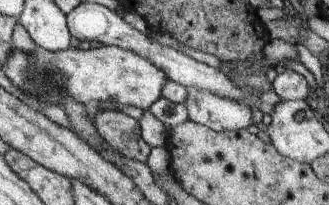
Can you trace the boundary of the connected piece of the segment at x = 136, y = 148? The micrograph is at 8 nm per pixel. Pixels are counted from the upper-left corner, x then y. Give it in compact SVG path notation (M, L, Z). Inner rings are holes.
M107 110L98 112L93 124L98 135L124 158L146 163L152 148L142 138L139 121L121 111Z

